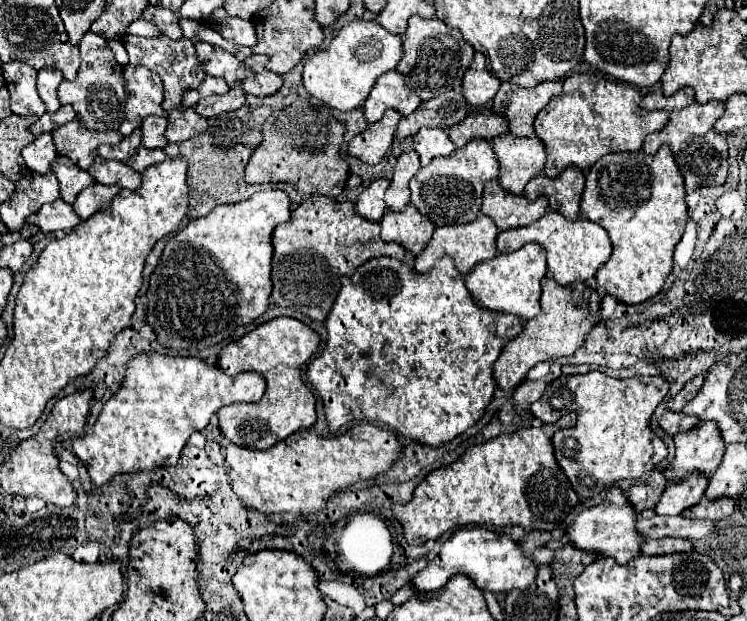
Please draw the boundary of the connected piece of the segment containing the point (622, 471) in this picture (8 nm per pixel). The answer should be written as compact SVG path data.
M600 371L564 375L554 379L530 411L542 423L554 423L566 413L576 413L576 425L552 435L554 457L582 499L600 495L620 479L640 479L650 473L668 449L650 429L650 417L666 397L668 383L662 377L612 379Z

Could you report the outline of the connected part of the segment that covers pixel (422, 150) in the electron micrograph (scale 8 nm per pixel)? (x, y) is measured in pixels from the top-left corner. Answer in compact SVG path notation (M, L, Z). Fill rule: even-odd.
M422 127L414 135L414 149L420 155L422 165L426 167L434 157L438 155L450 155L456 147L446 135L444 129L432 129L432 127Z

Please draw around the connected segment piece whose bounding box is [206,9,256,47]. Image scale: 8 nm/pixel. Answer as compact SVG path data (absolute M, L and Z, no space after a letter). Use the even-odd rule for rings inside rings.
M218 9L216 13L212 13L212 17L206 21L212 27L216 27L220 31L220 35L224 35L228 41L234 41L234 43L244 45L244 47L256 45L256 31L254 31L254 25L250 21L244 21L238 17L228 17L224 13L224 9Z

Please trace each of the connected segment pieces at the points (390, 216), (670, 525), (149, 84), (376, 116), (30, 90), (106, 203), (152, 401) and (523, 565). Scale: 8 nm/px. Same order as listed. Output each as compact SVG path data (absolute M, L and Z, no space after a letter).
M408 203L400 211L386 209L380 225L384 241L400 243L414 255L418 255L426 247L434 233L432 221L428 221L428 217L424 217L412 203Z
M682 515L676 517L652 517L644 519L638 517L636 521L636 531L640 533L642 541L650 539L662 539L662 537L680 537L680 539L702 539L706 537L714 525L708 525L706 521L688 521Z
M124 67L124 79L128 89L128 113L126 121L138 129L148 115L162 115L162 81L156 73L144 67Z
M388 71L376 81L372 93L368 95L364 103L364 115L368 123L380 121L386 109L396 109L402 117L406 117L416 111L420 103L420 97L408 89L404 77L398 71Z
M10 61L2 65L4 69L4 81L10 91L12 101L12 113L14 115L44 115L46 105L38 97L36 91L36 69L22 63L22 61Z
M94 183L88 189L84 189L84 193L80 193L80 197L74 203L74 211L82 219L92 217L96 211L108 211L114 195L118 193L120 193L120 187L108 187L108 185Z
M138 353L130 359L120 389L104 403L98 421L83 436L72 438L72 452L87 466L96 487L118 473L176 465L194 429L206 427L222 405L260 401L264 391L266 379L260 373L230 377L218 365L208 365L200 357Z
M470 527L458 529L440 549L438 557L428 563L426 569L418 571L410 581L414 591L424 597L428 593L436 593L442 589L448 579L456 573L468 575L480 589L492 593L508 593L512 589L524 589L532 585L532 577L536 577L536 565L524 557L518 543L514 543L508 535L496 535L484 527Z

